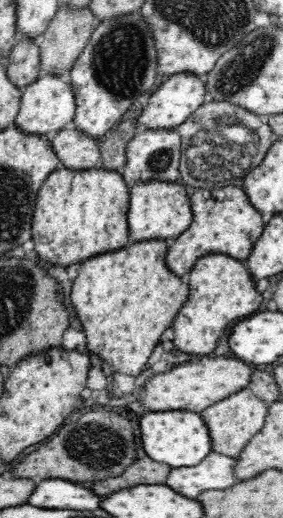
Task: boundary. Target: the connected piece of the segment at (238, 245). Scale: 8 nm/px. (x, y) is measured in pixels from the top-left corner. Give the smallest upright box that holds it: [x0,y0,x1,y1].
[166,186,264,278]

